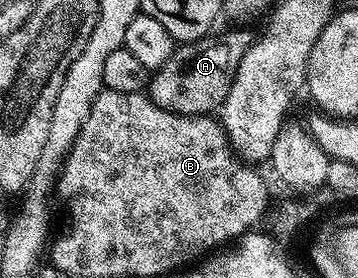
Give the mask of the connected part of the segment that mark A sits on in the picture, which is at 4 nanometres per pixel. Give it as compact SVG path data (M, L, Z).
M247 28L231 29L235 30L229 31L224 38L208 36L176 45L173 56L165 60L160 70L152 73L149 83L151 102L174 114L210 115L218 111L229 96L231 81L253 41L253 34Z

